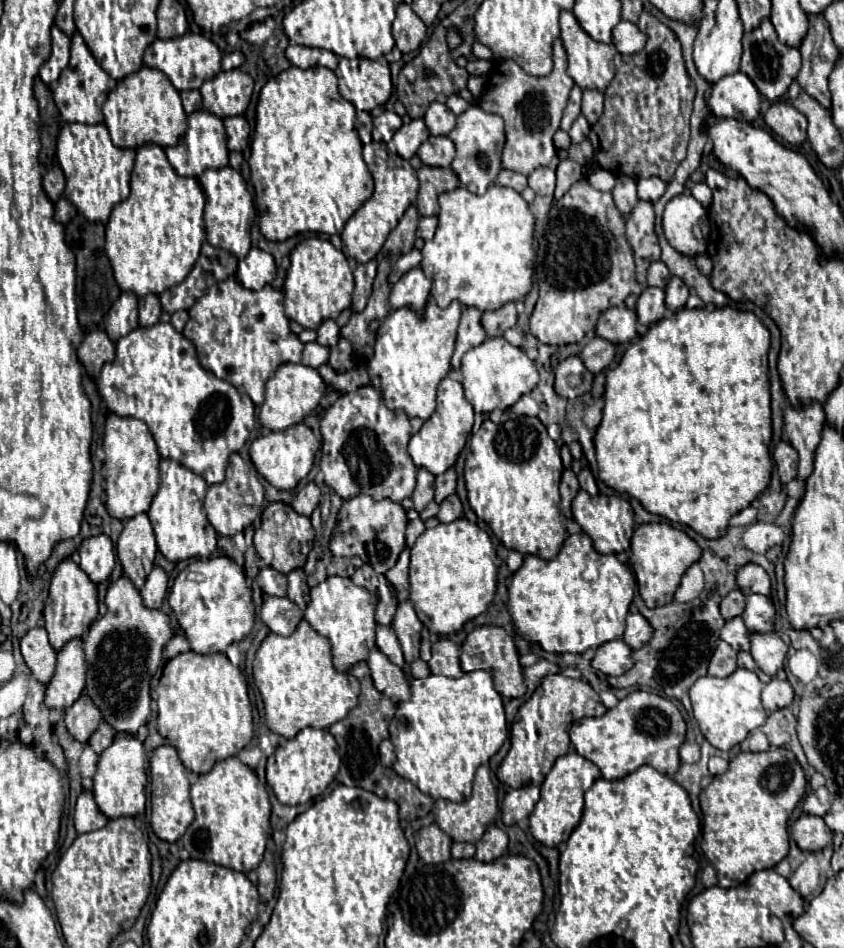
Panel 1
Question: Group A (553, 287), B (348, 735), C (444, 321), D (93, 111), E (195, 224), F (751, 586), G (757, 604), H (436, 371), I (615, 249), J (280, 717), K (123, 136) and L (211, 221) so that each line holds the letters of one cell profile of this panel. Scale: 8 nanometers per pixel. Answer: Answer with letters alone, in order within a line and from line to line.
A I
B
C H
D
E
F
G
J
K
L

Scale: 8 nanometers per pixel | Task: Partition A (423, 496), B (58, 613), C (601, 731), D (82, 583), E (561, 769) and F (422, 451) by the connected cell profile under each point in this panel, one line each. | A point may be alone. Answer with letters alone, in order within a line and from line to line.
A
B D
C
E
F

